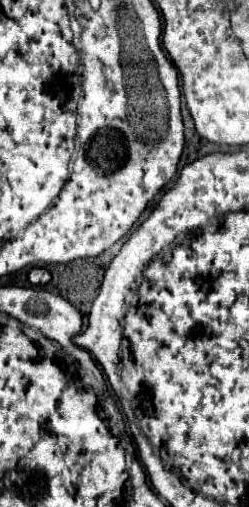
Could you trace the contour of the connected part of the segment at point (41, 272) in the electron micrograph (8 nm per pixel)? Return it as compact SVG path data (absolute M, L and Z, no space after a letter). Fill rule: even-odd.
M32 267L28 271L28 281L32 285L46 285L50 281L50 271L44 267Z

